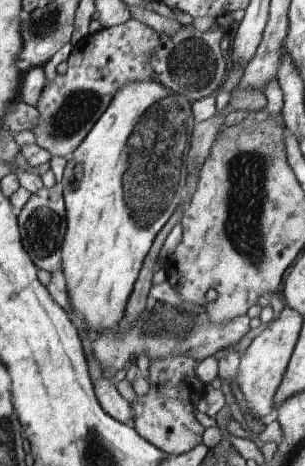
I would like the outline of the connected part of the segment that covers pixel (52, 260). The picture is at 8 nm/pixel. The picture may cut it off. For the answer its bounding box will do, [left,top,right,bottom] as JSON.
[18,182,68,274]

